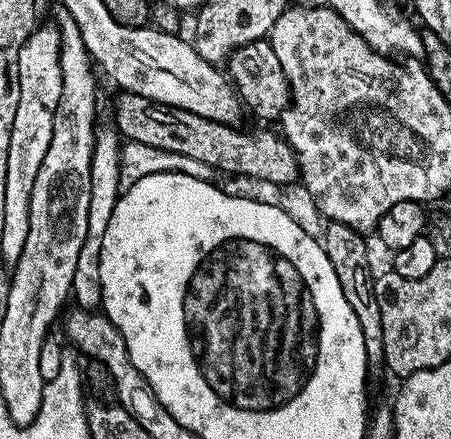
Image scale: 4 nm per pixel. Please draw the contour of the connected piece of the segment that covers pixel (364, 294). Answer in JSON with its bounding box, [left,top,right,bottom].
[321,221,386,379]

